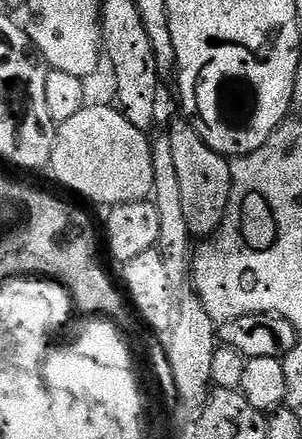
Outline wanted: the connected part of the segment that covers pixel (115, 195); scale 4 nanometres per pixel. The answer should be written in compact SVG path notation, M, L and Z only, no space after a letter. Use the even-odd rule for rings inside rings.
M94 104L57 127L50 172L56 175L58 183L96 204L115 206L148 200L155 182L149 137L132 125L119 107Z

